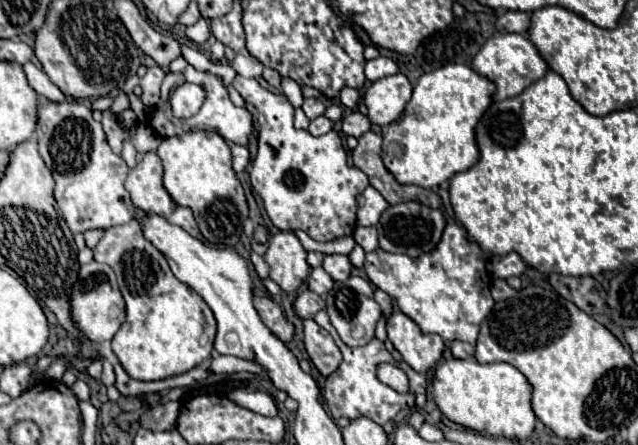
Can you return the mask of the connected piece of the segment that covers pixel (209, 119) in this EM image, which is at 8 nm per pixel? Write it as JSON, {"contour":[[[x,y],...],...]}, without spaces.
{"contour":[[[188,65],[188,67],[184,69],[184,73],[166,74],[161,84],[161,98],[166,99],[166,97],[170,95],[170,91],[174,91],[174,89],[176,89],[178,85],[182,85],[182,83],[196,83],[196,85],[200,85],[200,87],[204,89],[204,93],[206,93],[206,101],[204,101],[200,113],[196,113],[192,119],[188,119],[188,121],[186,121],[188,125],[194,125],[194,127],[198,127],[198,129],[216,131],[216,133],[220,133],[220,135],[222,135],[226,141],[230,141],[230,143],[248,145],[248,139],[250,139],[250,135],[252,135],[252,131],[254,131],[252,115],[248,113],[246,107],[236,107],[236,105],[230,101],[228,91],[226,91],[226,85],[222,83],[220,77],[212,75],[212,79],[210,79],[210,73],[196,71],[192,65]]]}

